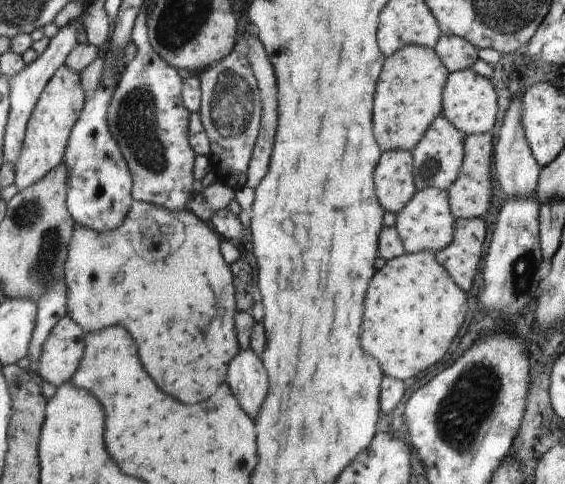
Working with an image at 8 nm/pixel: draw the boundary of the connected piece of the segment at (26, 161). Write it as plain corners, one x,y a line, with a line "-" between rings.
68,64
61,66
61,70
53,76
53,80
47,84
47,88
41,94
41,100
33,112
33,118
29,122
27,138
16,170
16,186
24,190
39,184
53,170
59,168
66,160
66,152
70,145
75,125
78,124
86,109
88,92
84,86
82,74
73,70

